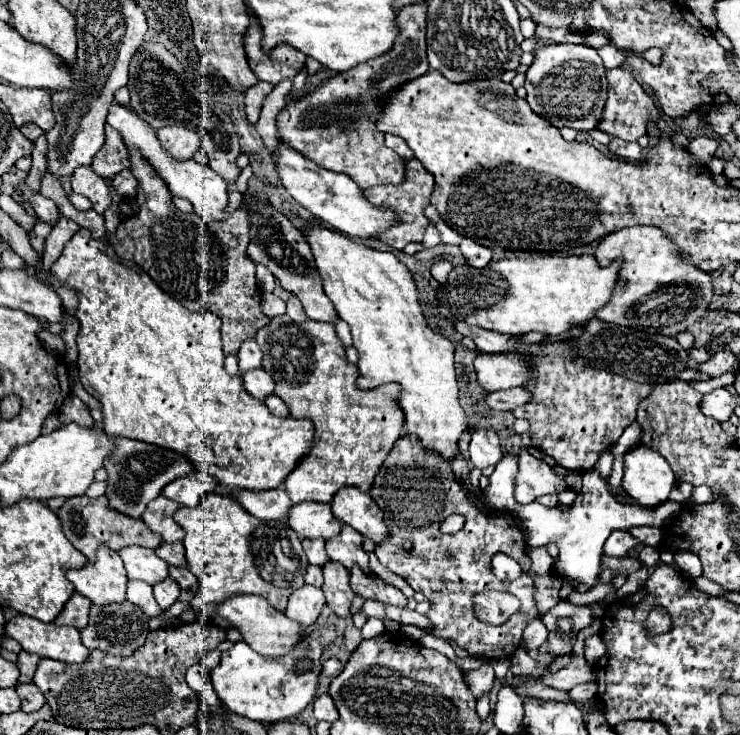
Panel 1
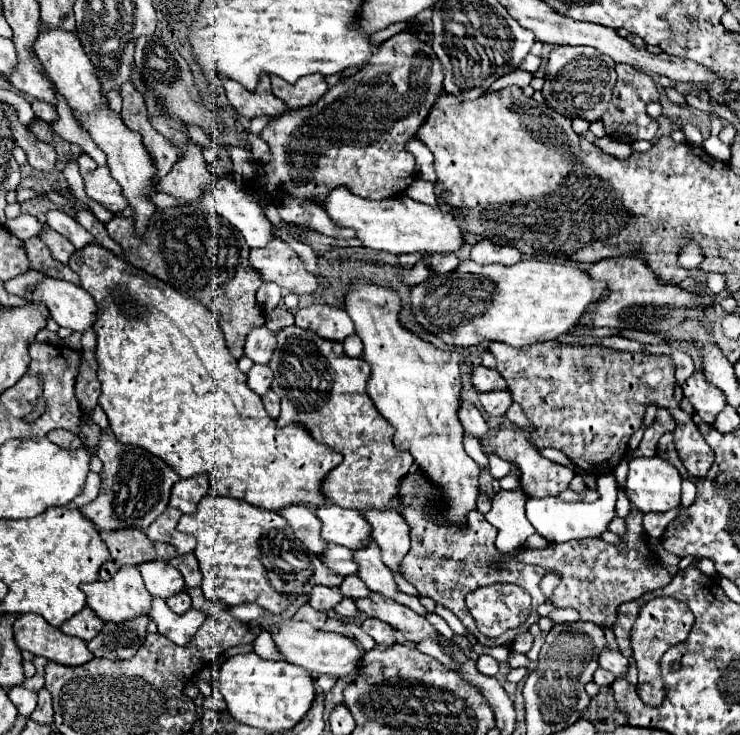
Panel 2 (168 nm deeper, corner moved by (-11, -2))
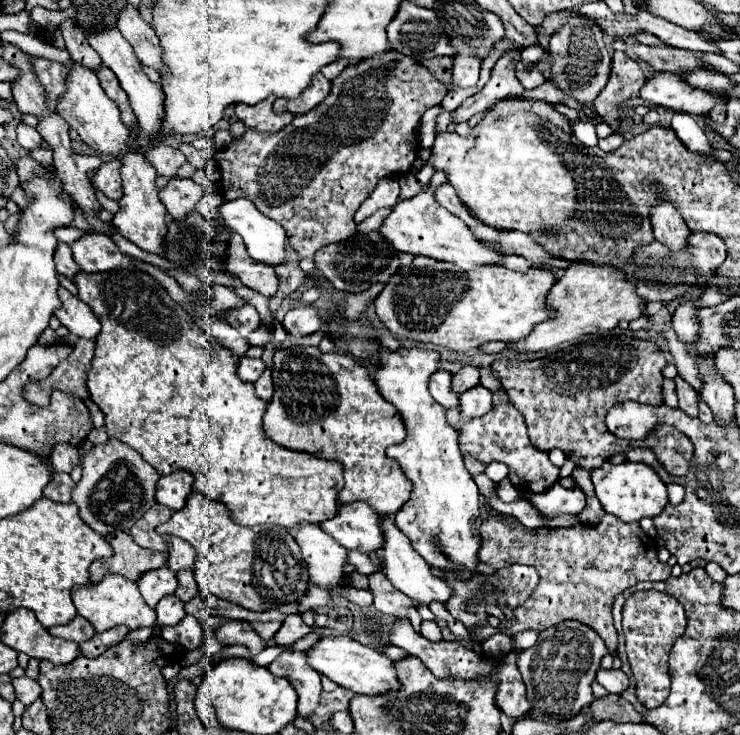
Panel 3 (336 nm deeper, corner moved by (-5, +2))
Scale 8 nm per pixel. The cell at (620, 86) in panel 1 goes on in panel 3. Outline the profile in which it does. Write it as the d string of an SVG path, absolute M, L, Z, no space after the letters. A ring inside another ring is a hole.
M613 52L609 82L593 102L597 118L609 124L615 132L629 132L633 128L633 118L623 112L623 102L637 98L645 82L645 70L637 60L625 52Z

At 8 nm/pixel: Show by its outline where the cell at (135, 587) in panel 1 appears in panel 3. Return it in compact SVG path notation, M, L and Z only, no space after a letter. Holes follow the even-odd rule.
M185 616L179 624L163 628L159 626L159 634L167 640L167 642L175 642L181 644L183 648L201 648L203 644L203 628L201 624L195 620L195 616Z

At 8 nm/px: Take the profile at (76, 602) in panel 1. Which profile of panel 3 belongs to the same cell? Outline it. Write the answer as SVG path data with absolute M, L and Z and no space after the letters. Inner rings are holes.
M75 616L69 624L61 624L61 626L53 626L49 628L49 632L53 636L65 638L65 640L73 640L77 644L89 640L95 632L93 632L93 624L89 624L83 616Z

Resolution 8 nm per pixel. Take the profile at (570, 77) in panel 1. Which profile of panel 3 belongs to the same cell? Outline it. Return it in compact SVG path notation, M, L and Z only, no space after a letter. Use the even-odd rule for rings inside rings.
M571 18L549 42L549 64L551 64L551 82L565 92L565 96L575 98L581 104L593 102L599 92L605 88L611 70L611 54L605 46L603 32L587 18Z

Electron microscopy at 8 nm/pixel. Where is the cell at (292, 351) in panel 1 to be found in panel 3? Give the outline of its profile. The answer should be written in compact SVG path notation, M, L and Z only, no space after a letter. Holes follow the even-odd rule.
M295 346L275 350L271 376L275 394L263 416L265 434L290 450L309 452L320 458L341 462L345 478L345 486L339 492L341 504L361 500L373 506L373 510L379 514L395 514L409 500L411 482L405 478L397 460L389 458L385 450L405 440L405 426L401 424L399 412L377 394L371 372L361 368L361 364L347 354L325 354L317 346Z

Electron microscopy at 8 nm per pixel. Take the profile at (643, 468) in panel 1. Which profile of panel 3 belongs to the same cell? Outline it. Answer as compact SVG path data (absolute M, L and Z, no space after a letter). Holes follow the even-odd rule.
M605 462L601 468L595 468L591 472L593 484L597 498L605 512L615 514L617 518L625 522L639 522L645 516L657 516L669 502L667 498L667 488L663 480L657 476L657 472L643 464L643 462L621 462L621 464L611 464Z

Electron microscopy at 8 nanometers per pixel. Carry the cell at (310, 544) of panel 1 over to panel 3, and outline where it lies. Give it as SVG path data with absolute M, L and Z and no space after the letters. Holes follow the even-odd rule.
M355 550L349 552L349 564L353 564L355 570L359 570L361 574L371 574L371 572L377 570L375 564L369 560L367 554L363 554L363 552L355 552Z

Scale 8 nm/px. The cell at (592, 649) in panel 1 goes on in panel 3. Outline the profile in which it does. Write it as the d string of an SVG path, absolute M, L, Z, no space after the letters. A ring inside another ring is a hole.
M599 670L597 672L597 682L607 690L607 692L613 692L613 694L621 694L627 686L629 686L629 678L623 674L623 670Z

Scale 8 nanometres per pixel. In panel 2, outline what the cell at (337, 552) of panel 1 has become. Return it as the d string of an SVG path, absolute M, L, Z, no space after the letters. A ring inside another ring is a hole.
M369 542L367 548L355 550L355 560L359 560L359 572L357 572L359 578L373 592L379 592L379 594L403 604L403 606L409 606L419 616L427 616L427 610L421 606L421 602L415 596L403 594L397 588L391 570L381 562L381 552L379 552L379 546L375 542Z

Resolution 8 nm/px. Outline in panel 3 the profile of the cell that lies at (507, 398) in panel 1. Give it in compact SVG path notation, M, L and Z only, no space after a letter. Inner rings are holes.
M473 386L469 392L461 394L461 414L465 418L479 418L491 412L493 394L483 386Z

